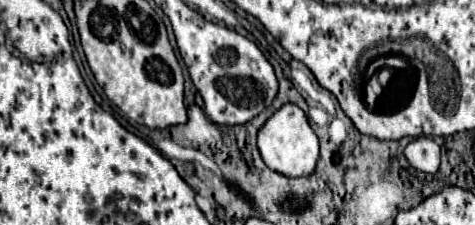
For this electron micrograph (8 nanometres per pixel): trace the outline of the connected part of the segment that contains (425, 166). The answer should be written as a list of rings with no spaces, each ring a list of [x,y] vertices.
[[[418,137],[408,143],[404,149],[404,155],[408,163],[424,173],[436,173],[438,171],[438,145],[430,137]]]

